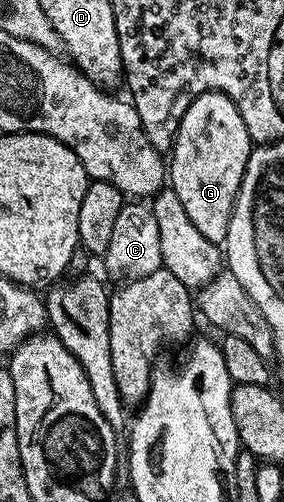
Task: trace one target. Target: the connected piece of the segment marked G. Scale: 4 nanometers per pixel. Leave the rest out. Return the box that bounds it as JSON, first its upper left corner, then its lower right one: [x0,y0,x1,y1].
[170,90,253,243]

